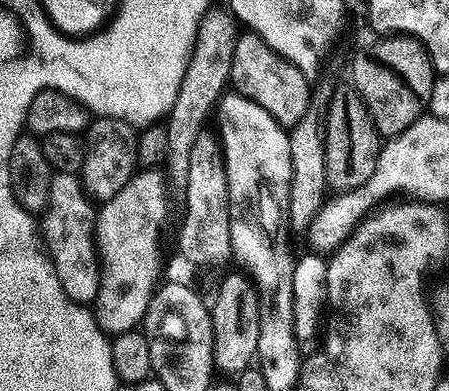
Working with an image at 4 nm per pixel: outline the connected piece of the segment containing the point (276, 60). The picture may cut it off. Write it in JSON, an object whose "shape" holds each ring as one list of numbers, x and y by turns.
{"shape":[[251,31,241,32,237,39,230,85,235,92,258,103,262,111,266,111,279,125,285,127,296,125,298,119,306,115,314,97,313,90,308,90,309,78,304,77,302,71,294,67,294,63,275,53,258,34]]}

